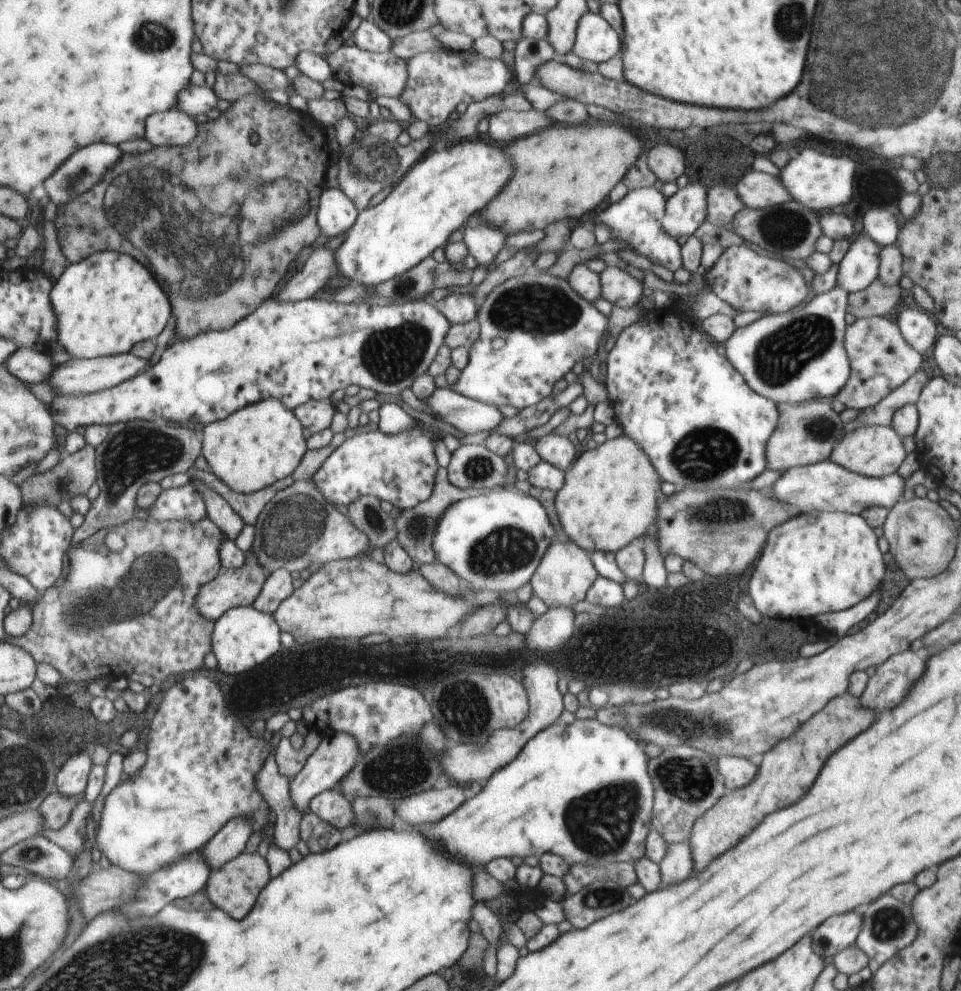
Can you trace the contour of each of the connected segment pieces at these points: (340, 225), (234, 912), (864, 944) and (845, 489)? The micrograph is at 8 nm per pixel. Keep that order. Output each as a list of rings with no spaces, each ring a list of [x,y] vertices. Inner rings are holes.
[[[324,188],[319,196],[317,223],[321,234],[332,239],[352,228],[358,210],[339,188]]]
[[[242,851],[236,858],[209,874],[205,890],[214,908],[224,910],[232,918],[244,918],[256,904],[260,891],[270,882],[271,874],[267,860],[256,853]]]
[[[884,894],[876,902],[872,902],[862,916],[862,928],[854,946],[867,954],[870,972],[874,974],[884,962],[914,942],[919,928],[914,920],[911,905],[892,898],[890,894]]]
[[[830,460],[785,470],[773,483],[772,496],[780,502],[797,506],[801,511],[844,511],[860,515],[871,506],[891,509],[902,498],[906,479],[894,473],[887,477],[865,477]]]

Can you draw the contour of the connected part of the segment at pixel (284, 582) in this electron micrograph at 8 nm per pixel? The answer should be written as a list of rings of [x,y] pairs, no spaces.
[[[283,568],[268,573],[262,590],[252,606],[256,607],[259,611],[272,615],[278,608],[278,605],[285,598],[288,598],[291,592],[294,592],[292,580],[290,572]]]

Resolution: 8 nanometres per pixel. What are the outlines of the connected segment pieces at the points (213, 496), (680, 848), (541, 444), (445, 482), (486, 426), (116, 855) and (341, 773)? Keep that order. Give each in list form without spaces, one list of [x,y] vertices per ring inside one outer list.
[[[192,479],[192,484],[201,492],[204,497],[204,502],[207,508],[207,516],[212,522],[219,526],[222,534],[226,539],[235,541],[238,538],[245,522],[236,514],[222,495],[219,495],[215,490],[212,490],[209,485]]]
[[[689,842],[670,843],[663,861],[659,864],[662,875],[662,886],[684,882],[692,874],[691,848]]]
[[[553,432],[539,438],[534,444],[542,461],[546,461],[563,471],[568,470],[577,459],[574,446],[575,441],[571,438],[556,435]]]
[[[439,467],[431,497],[414,508],[396,511],[395,541],[408,553],[408,556],[414,561],[414,566],[431,563],[436,559],[435,550],[433,549],[433,536],[437,531],[437,523],[441,515],[455,502],[468,497],[479,496],[486,492],[486,490],[472,490],[472,488],[454,486],[448,478],[447,469]]]
[[[451,386],[436,387],[423,401],[432,410],[433,417],[450,423],[466,435],[490,432],[500,427],[504,418],[494,405],[465,397]]]
[[[202,672],[179,677],[172,686],[166,686],[164,698],[149,724],[144,766],[114,787],[102,808],[96,841],[112,865],[135,875],[151,875],[200,850],[232,819],[247,821],[252,835],[267,832],[271,808],[258,792],[255,778],[265,760],[270,755],[274,758],[278,743],[255,737],[237,715],[226,709],[226,700],[218,685]]]
[[[334,733],[322,738],[318,748],[306,759],[304,768],[291,779],[290,796],[293,805],[303,814],[310,812],[310,801],[320,793],[332,790],[354,768],[360,753],[357,740],[351,734]]]

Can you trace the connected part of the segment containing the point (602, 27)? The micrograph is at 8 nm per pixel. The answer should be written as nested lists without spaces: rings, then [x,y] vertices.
[[[600,13],[580,17],[572,52],[587,61],[601,63],[610,60],[621,50],[621,39]]]

